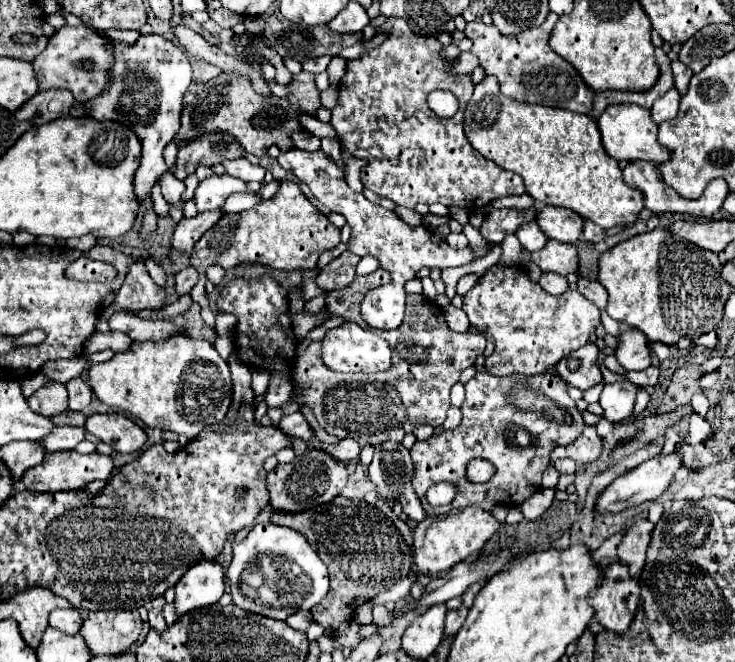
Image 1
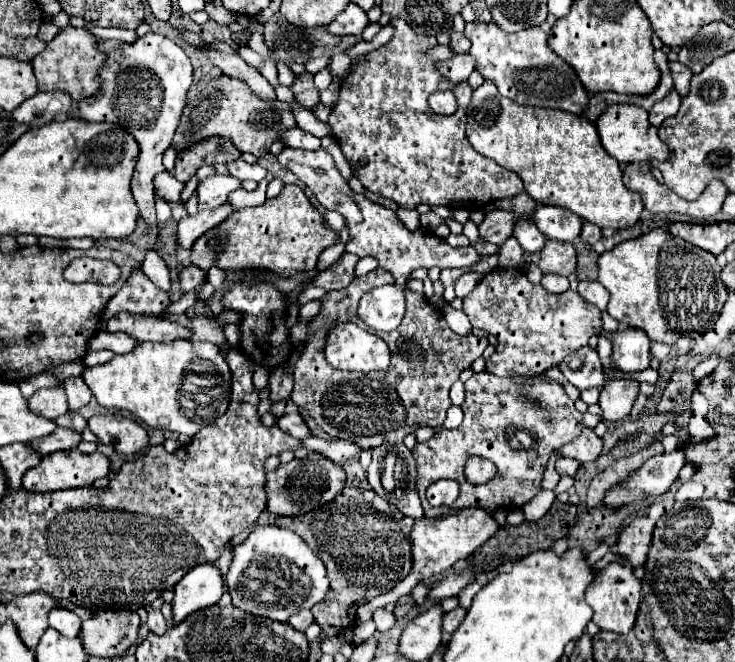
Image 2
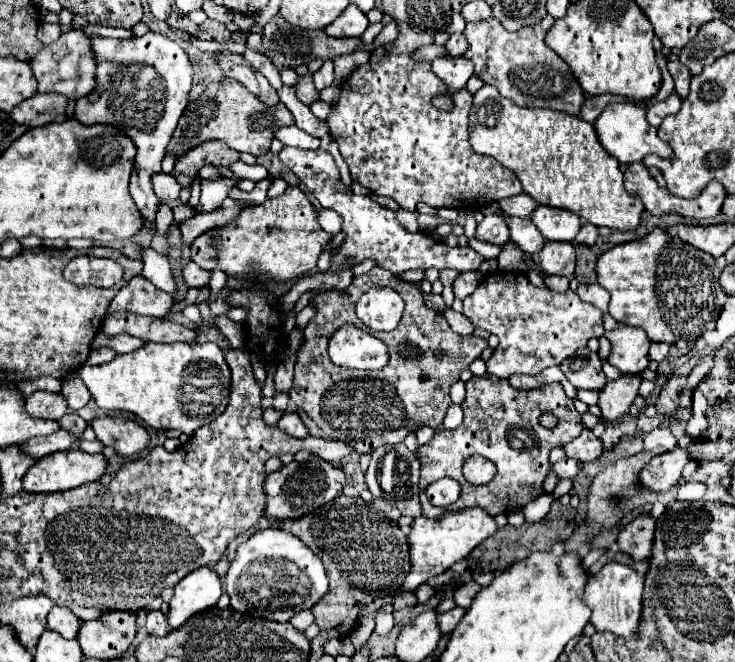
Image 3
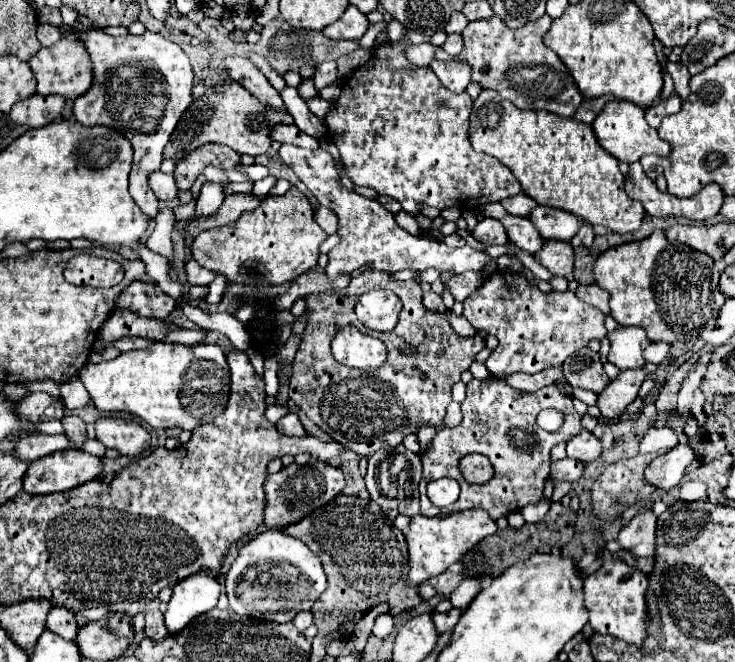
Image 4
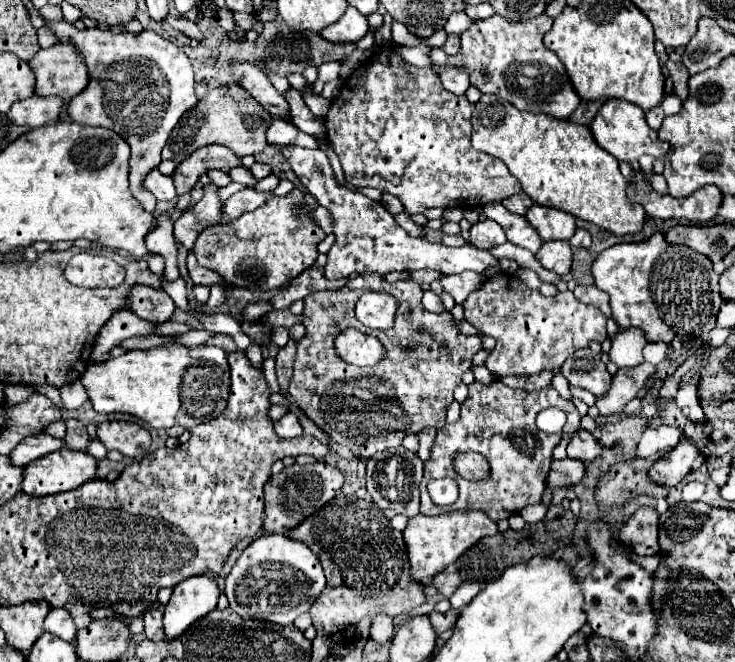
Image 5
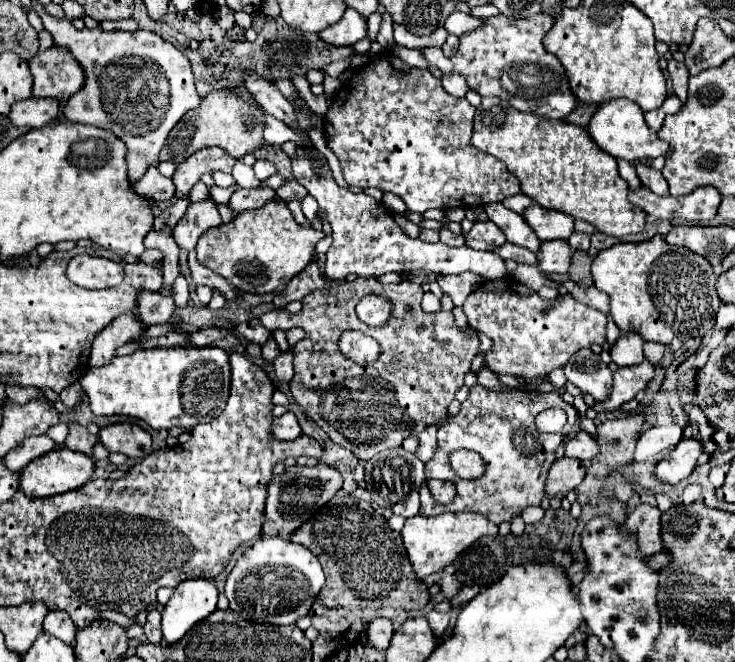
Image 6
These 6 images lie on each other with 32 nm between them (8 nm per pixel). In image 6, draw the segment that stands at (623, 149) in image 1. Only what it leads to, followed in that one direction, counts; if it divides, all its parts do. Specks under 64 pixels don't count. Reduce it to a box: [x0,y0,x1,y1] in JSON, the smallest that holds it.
[586,98,668,162]

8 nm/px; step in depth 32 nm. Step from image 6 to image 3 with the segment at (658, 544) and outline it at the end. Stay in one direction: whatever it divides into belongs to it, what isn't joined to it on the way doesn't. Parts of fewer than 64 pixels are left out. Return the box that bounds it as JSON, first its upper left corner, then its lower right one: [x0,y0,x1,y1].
[618,512,656,562]

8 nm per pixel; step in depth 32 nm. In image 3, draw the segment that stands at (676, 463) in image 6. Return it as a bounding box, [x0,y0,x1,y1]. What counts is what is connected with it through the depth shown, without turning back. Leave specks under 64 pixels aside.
[640,446,690,492]

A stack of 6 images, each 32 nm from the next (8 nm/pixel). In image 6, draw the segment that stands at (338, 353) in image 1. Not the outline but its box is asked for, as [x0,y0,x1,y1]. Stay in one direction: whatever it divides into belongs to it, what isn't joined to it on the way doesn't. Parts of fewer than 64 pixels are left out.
[340,330,380,364]

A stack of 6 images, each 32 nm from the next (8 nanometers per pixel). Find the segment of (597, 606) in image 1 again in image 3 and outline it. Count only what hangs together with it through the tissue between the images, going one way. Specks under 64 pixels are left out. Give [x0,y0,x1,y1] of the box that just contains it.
[584,562,644,638]

